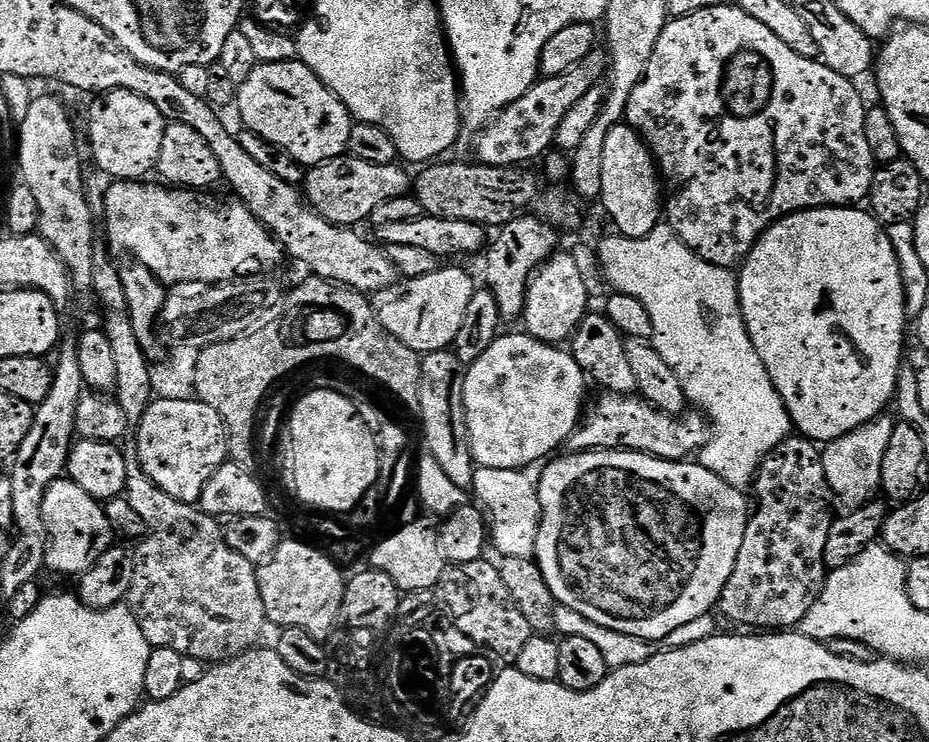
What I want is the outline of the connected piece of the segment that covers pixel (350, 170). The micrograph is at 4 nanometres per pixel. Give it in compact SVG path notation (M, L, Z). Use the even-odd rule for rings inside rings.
M345 154L315 165L305 175L302 185L309 204L320 216L326 217L332 224L360 226L382 206L382 202L390 202L390 198L409 195L414 180L409 169L399 163L386 166L374 166L374 162L362 162L362 158Z

